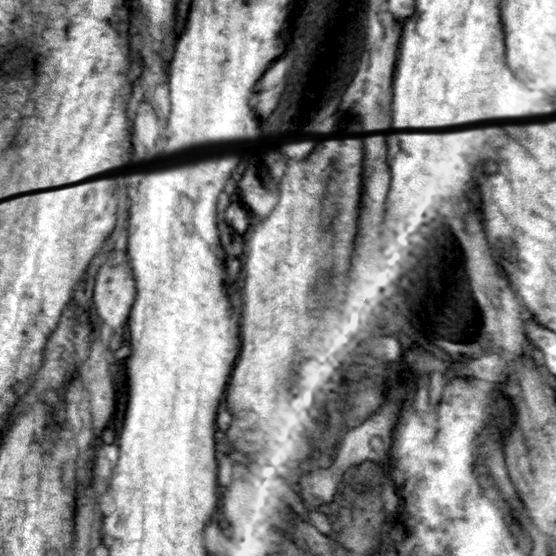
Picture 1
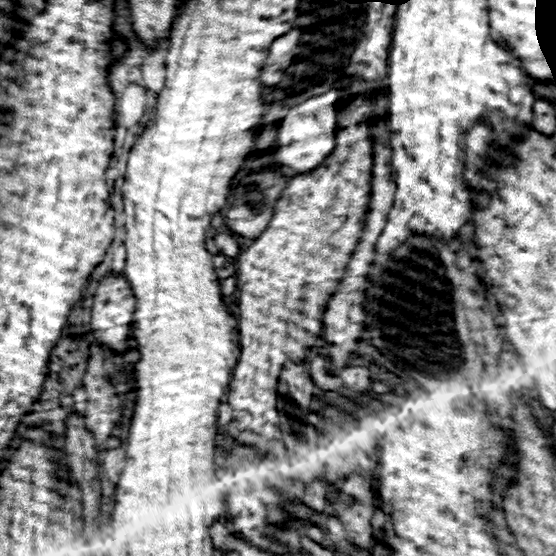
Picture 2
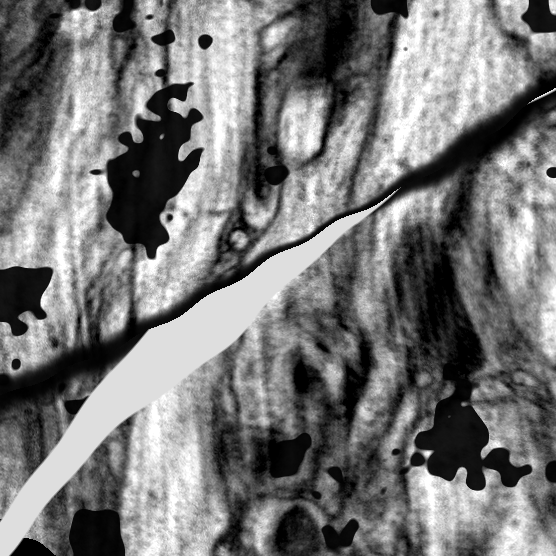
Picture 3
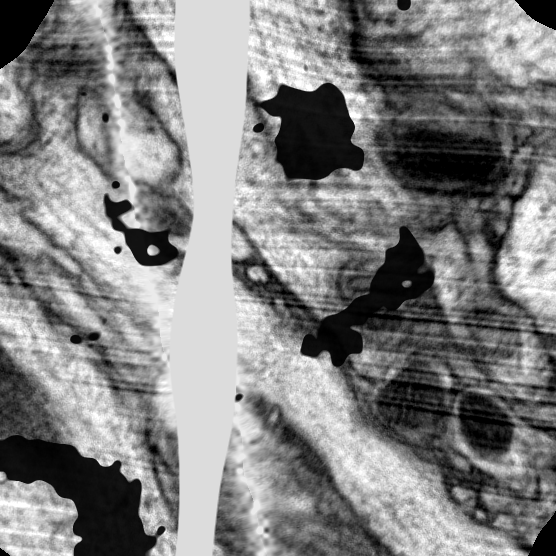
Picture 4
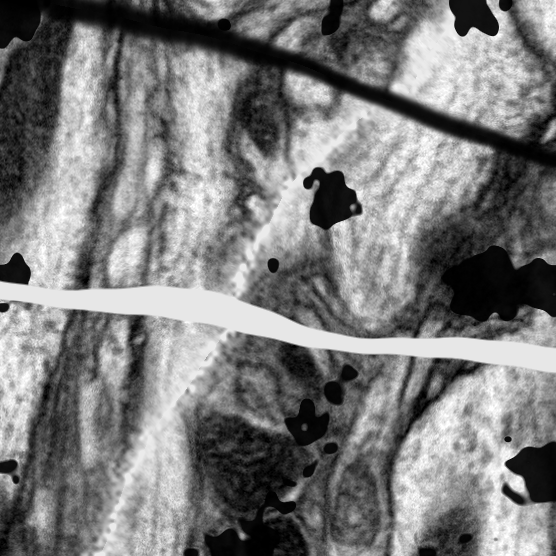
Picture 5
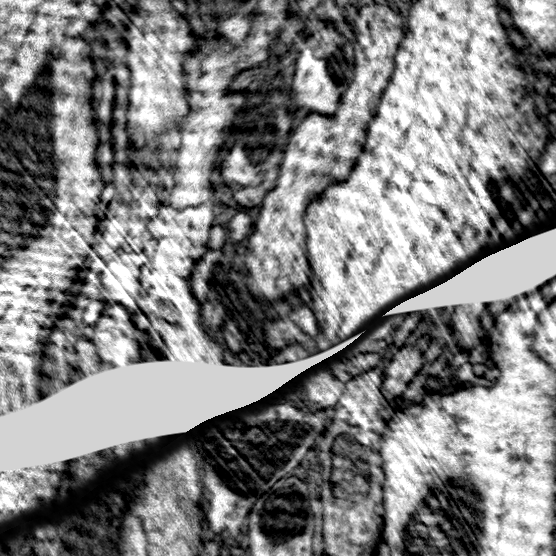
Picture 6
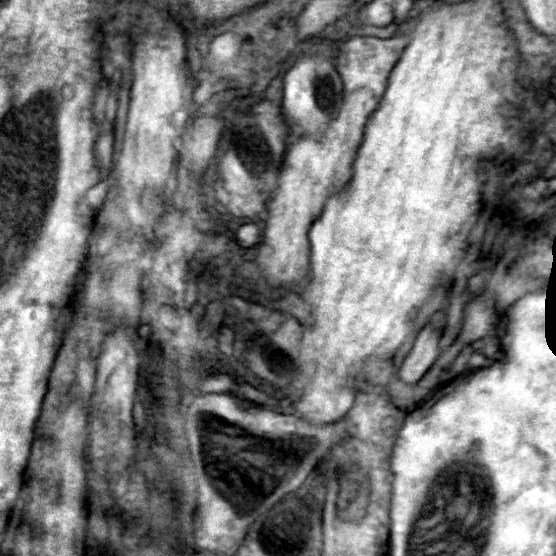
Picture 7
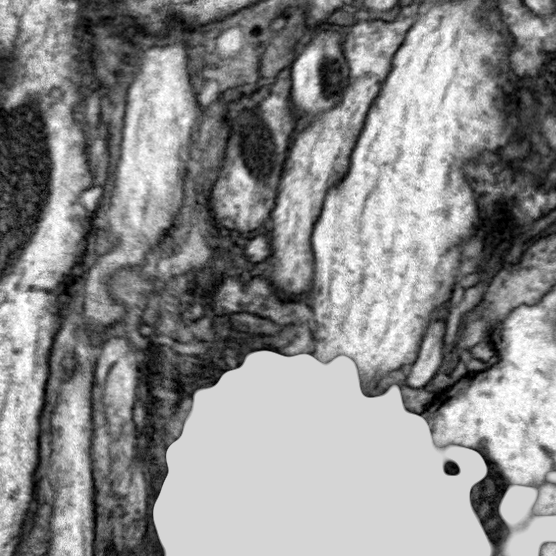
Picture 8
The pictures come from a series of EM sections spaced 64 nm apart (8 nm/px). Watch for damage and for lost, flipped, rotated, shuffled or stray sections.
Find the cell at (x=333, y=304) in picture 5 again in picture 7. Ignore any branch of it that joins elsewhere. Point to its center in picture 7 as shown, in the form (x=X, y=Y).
(x=294, y=306)

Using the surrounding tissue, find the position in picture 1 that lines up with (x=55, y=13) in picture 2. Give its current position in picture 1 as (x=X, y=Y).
(x=76, y=46)

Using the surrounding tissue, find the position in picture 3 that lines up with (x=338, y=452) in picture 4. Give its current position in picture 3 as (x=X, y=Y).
(x=153, y=413)

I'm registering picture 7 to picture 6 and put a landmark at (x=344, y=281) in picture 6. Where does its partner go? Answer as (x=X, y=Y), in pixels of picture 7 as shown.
(x=346, y=282)

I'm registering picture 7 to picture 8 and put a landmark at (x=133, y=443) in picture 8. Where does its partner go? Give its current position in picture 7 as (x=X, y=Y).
(x=133, y=444)

